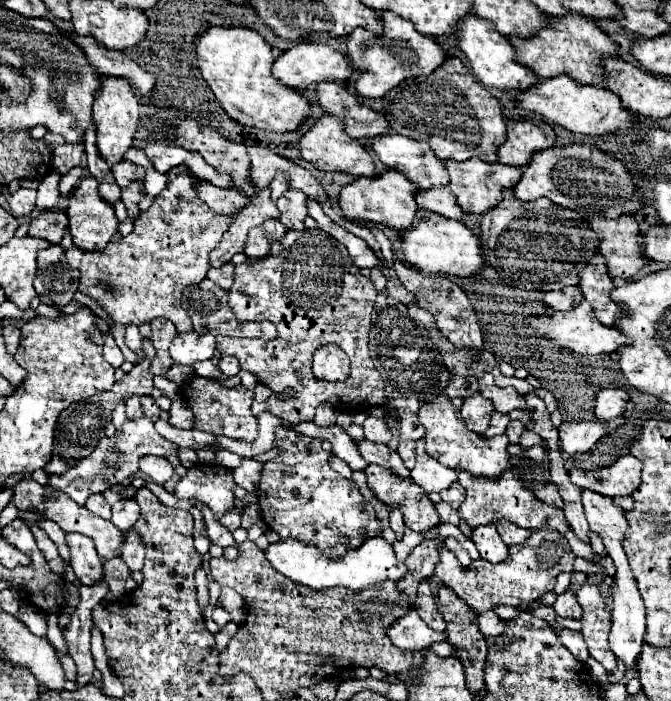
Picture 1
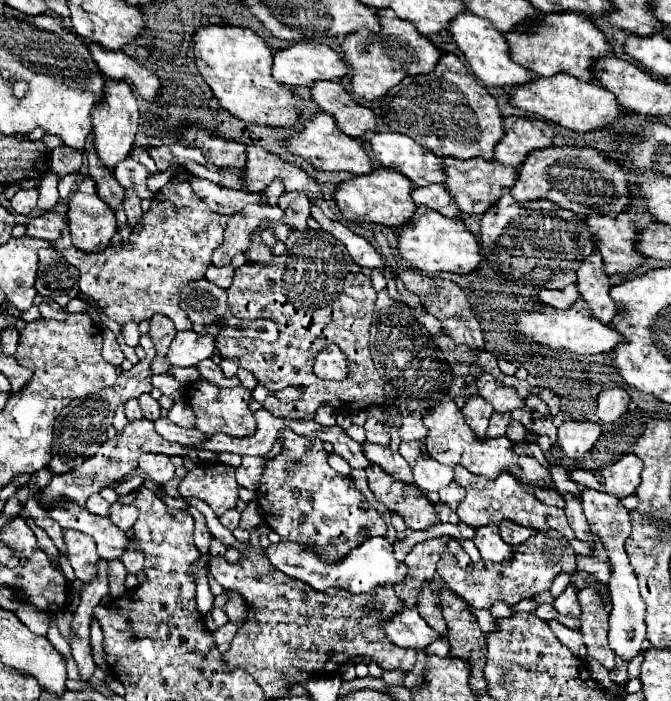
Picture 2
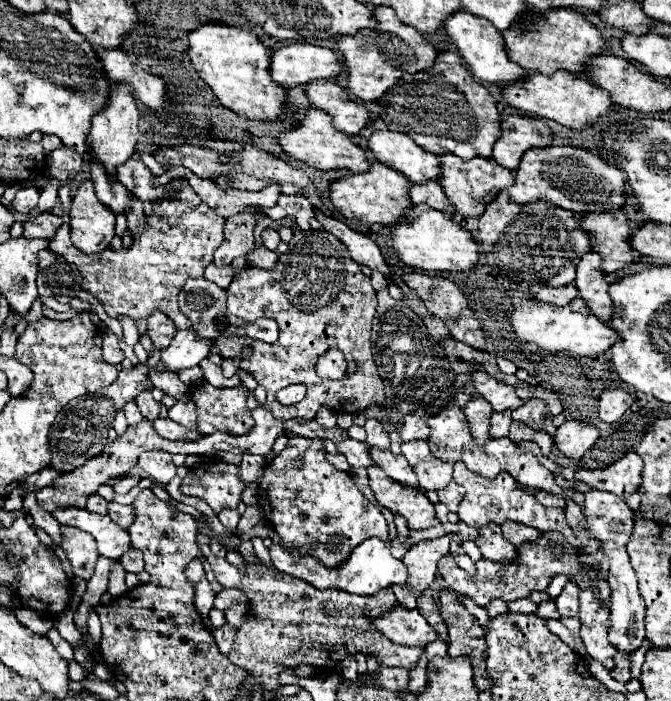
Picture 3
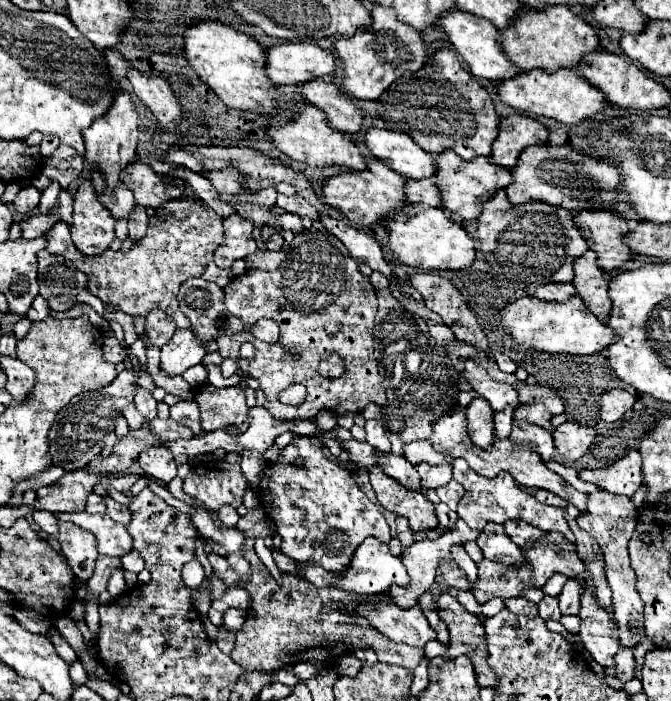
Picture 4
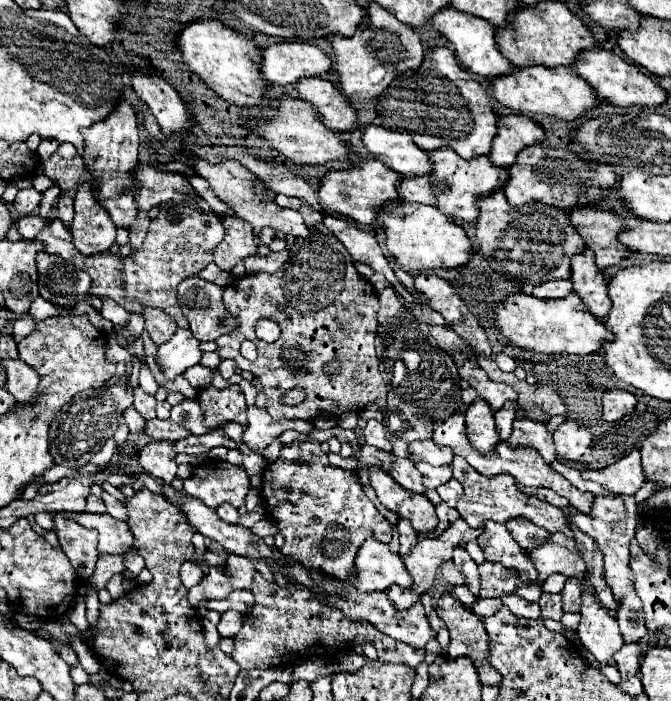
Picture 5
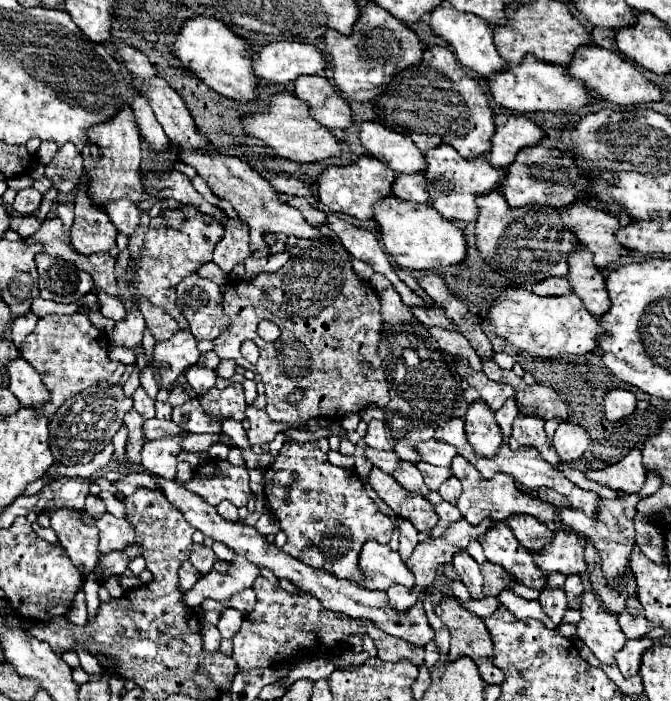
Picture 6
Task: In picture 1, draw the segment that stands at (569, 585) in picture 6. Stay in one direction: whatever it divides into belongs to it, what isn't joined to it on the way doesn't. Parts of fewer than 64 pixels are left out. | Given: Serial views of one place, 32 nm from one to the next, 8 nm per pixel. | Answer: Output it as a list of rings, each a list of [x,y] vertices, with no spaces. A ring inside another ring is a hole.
[[[572,590],[560,594],[554,602],[554,612],[562,618],[574,618],[574,620],[580,620],[582,618],[582,608],[574,596]]]

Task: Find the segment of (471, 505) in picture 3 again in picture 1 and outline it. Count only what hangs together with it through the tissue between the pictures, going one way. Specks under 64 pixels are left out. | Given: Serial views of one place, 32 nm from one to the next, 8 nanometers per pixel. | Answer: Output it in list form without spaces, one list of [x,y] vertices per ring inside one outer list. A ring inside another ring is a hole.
[[[458,470],[458,482],[466,488],[466,500],[462,502],[462,506],[458,508],[458,512],[460,512],[460,518],[466,520],[472,528],[484,526],[484,524],[494,522],[494,520],[498,520],[498,518],[508,518],[508,520],[514,522],[516,526],[528,528],[528,530],[534,530],[534,528],[540,528],[540,526],[552,526],[552,528],[556,528],[556,530],[568,540],[568,544],[570,544],[570,548],[572,548],[572,552],[574,552],[576,556],[600,564],[600,566],[604,568],[604,574],[608,574],[608,576],[614,578],[616,566],[612,564],[612,560],[610,560],[608,556],[604,556],[604,558],[596,556],[596,554],[592,552],[590,544],[578,540],[576,534],[574,534],[574,530],[570,528],[570,524],[566,522],[564,512],[558,510],[558,508],[552,508],[552,506],[548,506],[548,504],[542,504],[542,502],[532,494],[532,490],[522,482],[520,474],[516,474],[514,470],[504,472],[498,482],[492,482],[492,480],[486,480],[486,478],[472,478],[472,476],[468,476],[464,470]]]

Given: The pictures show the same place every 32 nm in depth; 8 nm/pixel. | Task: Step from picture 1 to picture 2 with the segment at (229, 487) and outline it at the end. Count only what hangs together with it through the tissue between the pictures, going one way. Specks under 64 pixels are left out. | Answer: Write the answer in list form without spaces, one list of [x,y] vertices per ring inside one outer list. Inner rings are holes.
[[[194,466],[178,484],[178,494],[182,498],[200,498],[204,500],[216,516],[222,516],[226,510],[236,508],[238,500],[238,482],[234,478],[234,468],[230,466]],[[214,468],[214,474],[210,474]]]

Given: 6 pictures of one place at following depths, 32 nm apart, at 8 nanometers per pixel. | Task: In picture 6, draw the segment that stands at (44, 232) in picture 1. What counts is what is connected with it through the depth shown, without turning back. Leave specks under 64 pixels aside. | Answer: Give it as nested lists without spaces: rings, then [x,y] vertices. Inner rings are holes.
[[[16,216],[10,220],[10,228],[16,230],[22,238],[30,238],[40,228],[40,220],[36,216]]]

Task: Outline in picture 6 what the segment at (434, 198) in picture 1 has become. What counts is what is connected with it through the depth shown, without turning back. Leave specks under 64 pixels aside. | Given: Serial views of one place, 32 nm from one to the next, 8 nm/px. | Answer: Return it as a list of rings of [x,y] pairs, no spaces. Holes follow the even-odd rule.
[[[424,174],[396,176],[394,196],[400,198],[400,200],[412,200],[412,202],[432,204],[432,198],[430,198],[428,188],[426,188],[426,178],[424,178]]]

